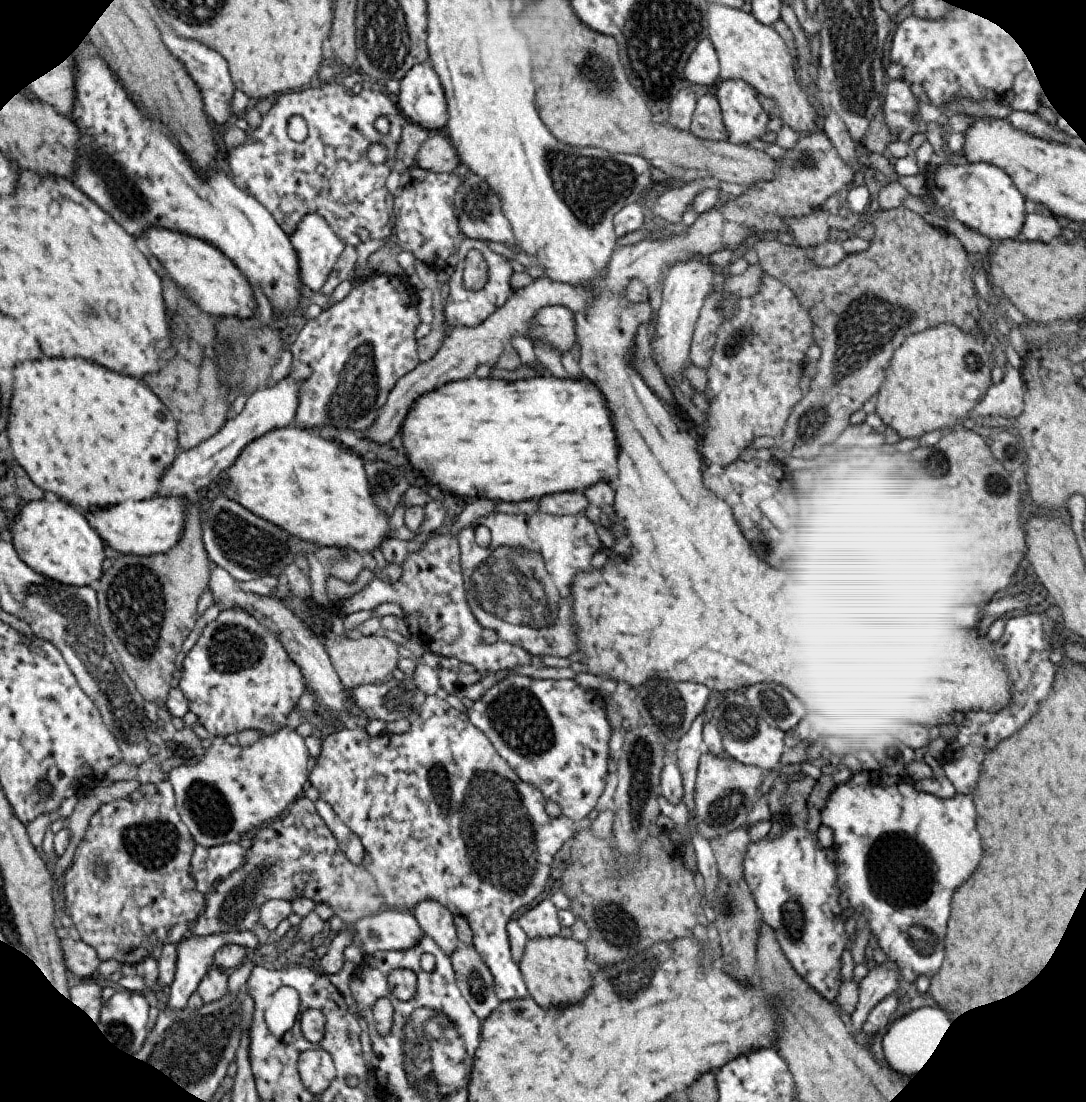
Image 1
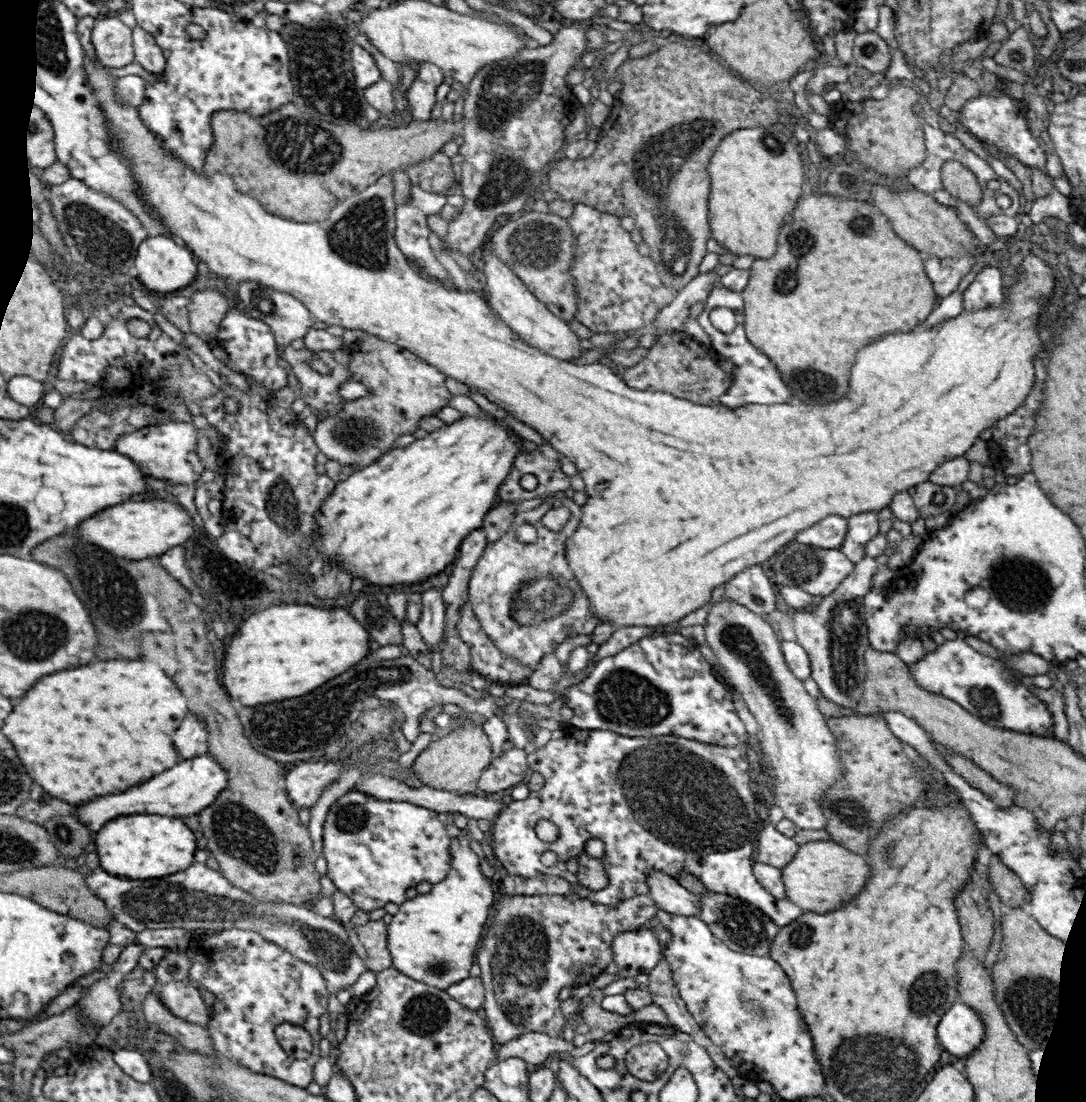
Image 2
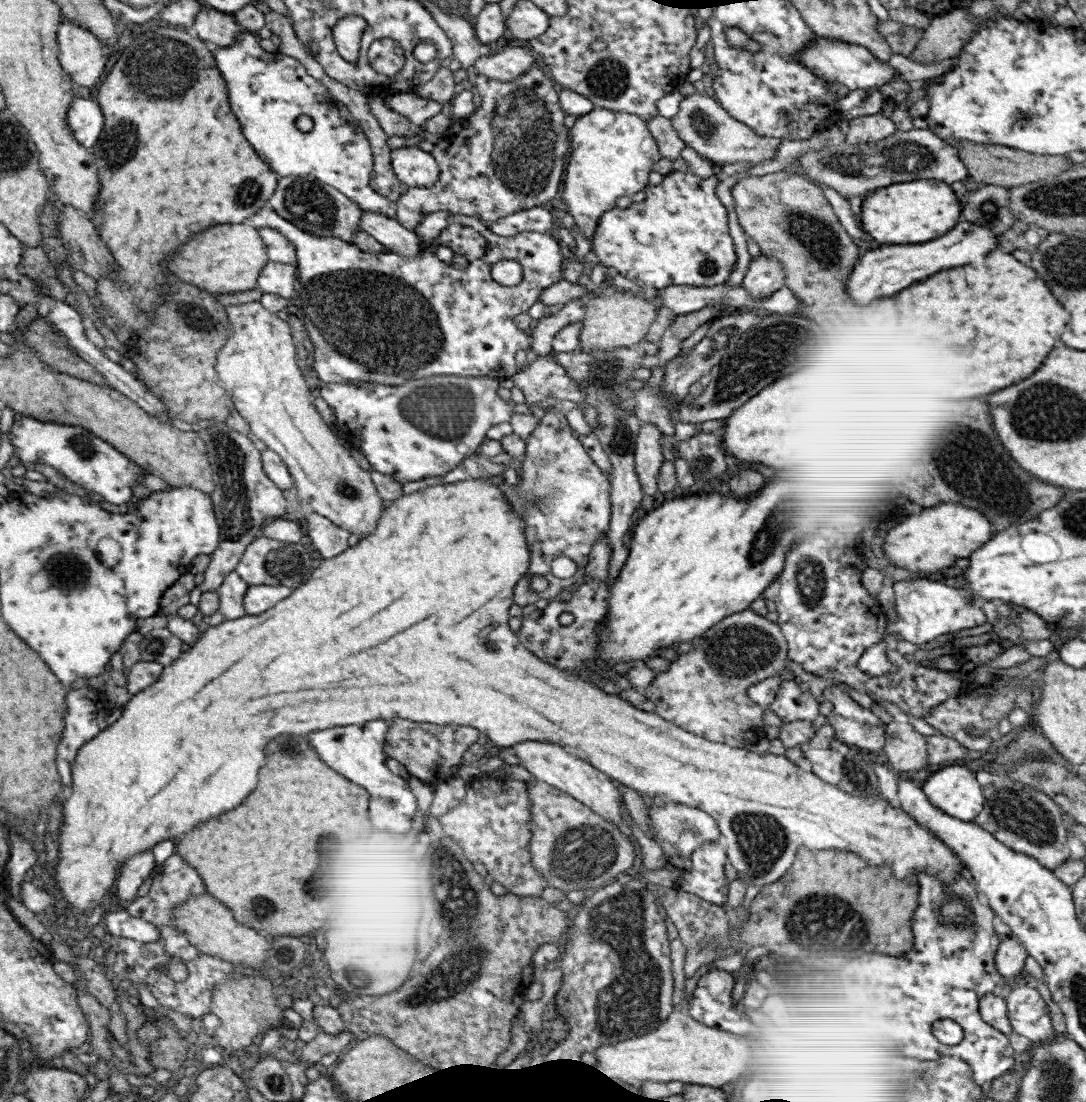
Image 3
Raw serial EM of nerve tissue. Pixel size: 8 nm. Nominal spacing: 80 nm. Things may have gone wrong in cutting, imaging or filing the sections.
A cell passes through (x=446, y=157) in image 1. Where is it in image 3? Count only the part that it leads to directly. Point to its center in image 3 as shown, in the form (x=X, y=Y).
(x=907, y=751)

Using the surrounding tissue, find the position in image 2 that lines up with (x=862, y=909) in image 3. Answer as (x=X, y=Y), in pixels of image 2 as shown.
(x=265, y=160)

